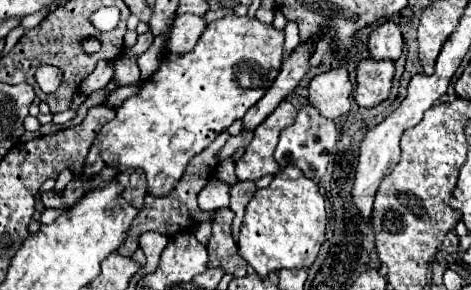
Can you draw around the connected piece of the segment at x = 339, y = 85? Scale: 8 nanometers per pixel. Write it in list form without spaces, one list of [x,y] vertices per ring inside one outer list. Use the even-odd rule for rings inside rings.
[[[333,68],[311,78],[309,86],[309,104],[315,106],[325,118],[339,118],[351,108],[353,86],[349,82],[345,68]]]

